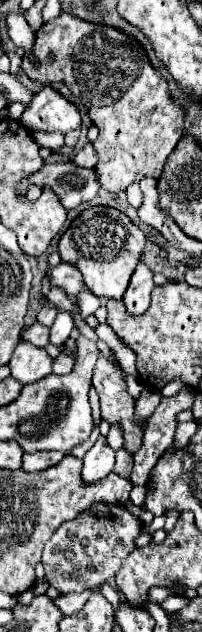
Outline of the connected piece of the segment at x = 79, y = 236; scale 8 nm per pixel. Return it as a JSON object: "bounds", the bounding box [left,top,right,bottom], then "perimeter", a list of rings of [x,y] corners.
{"bounds":[58,207,144,299],"perimeter":[[[88,207],[64,231],[58,243],[58,253],[64,263],[74,265],[82,273],[84,285],[96,295],[106,299],[122,299],[128,289],[130,277],[142,257],[144,233],[118,209]]]}

